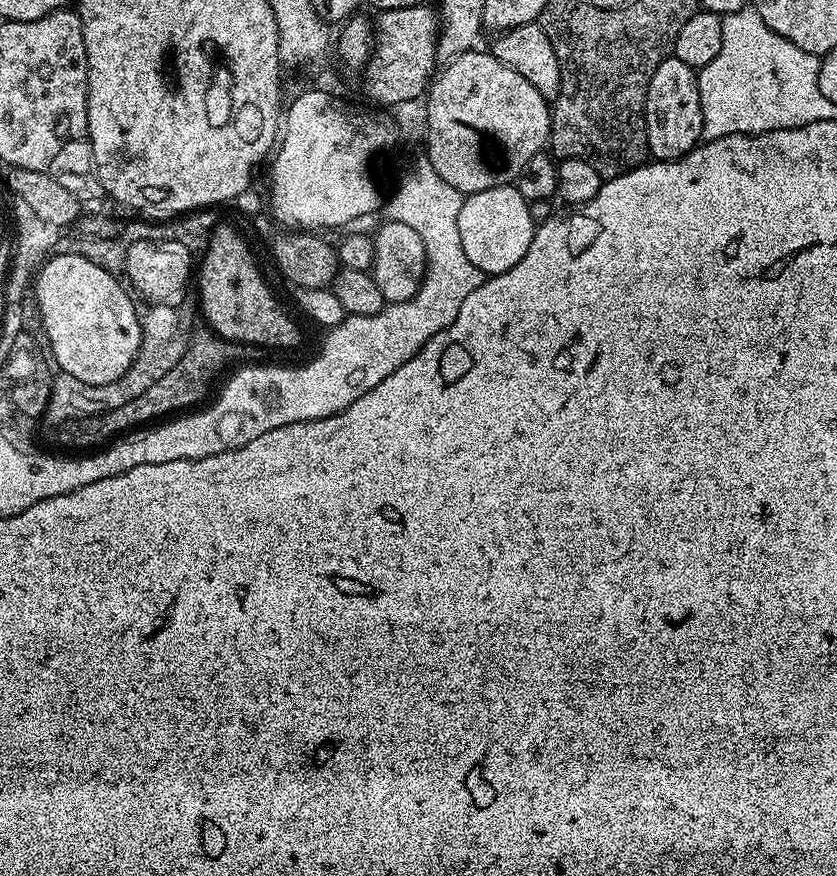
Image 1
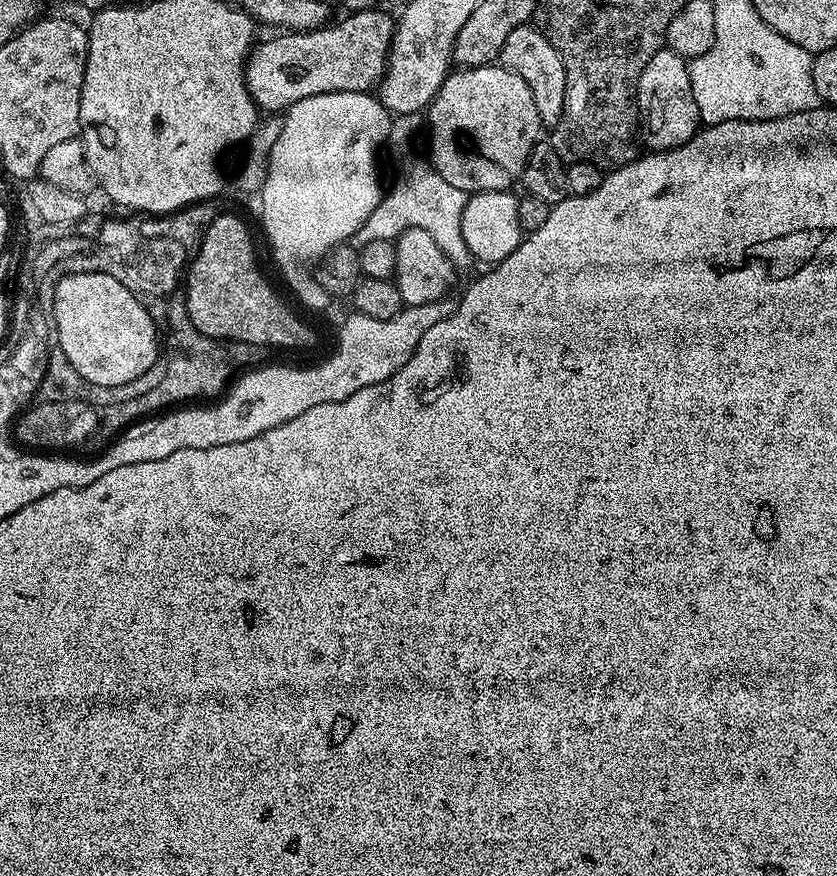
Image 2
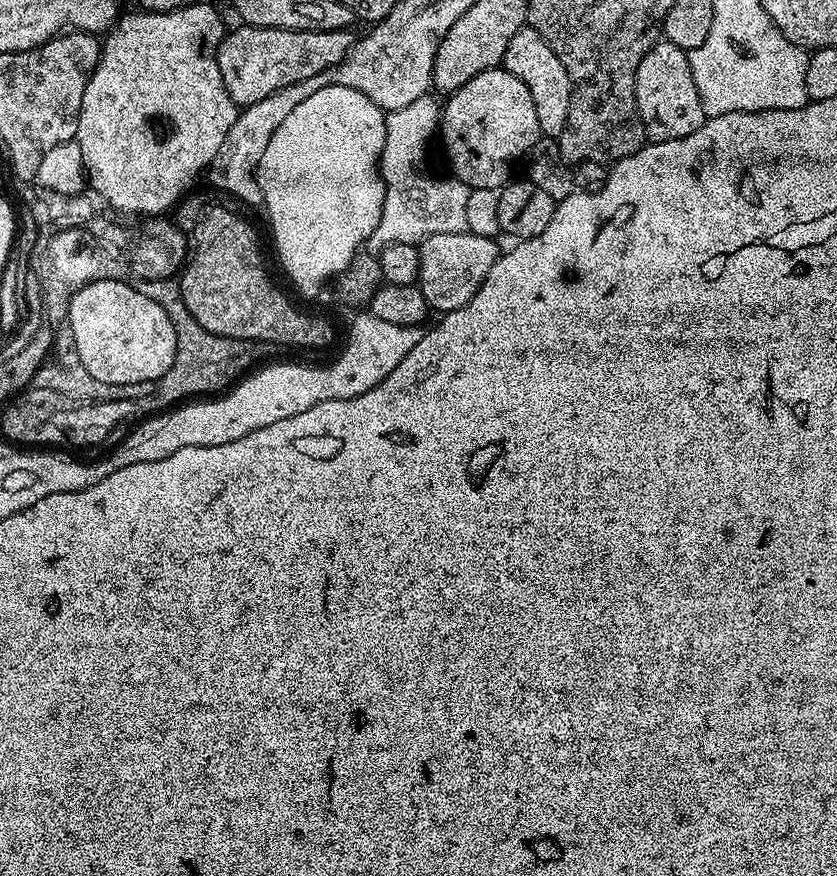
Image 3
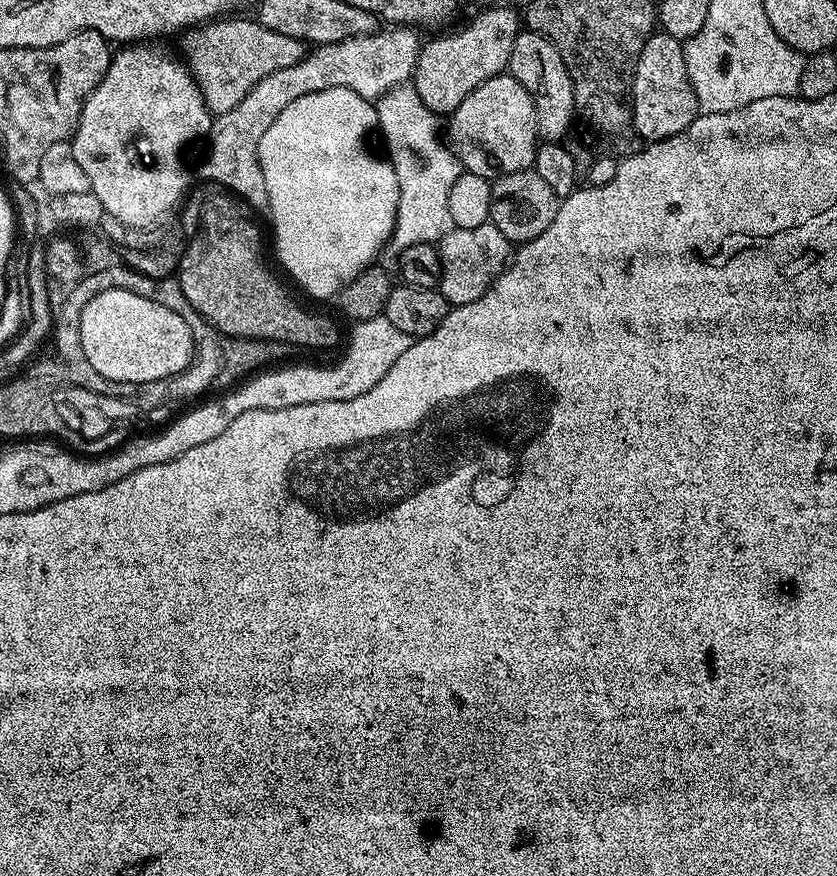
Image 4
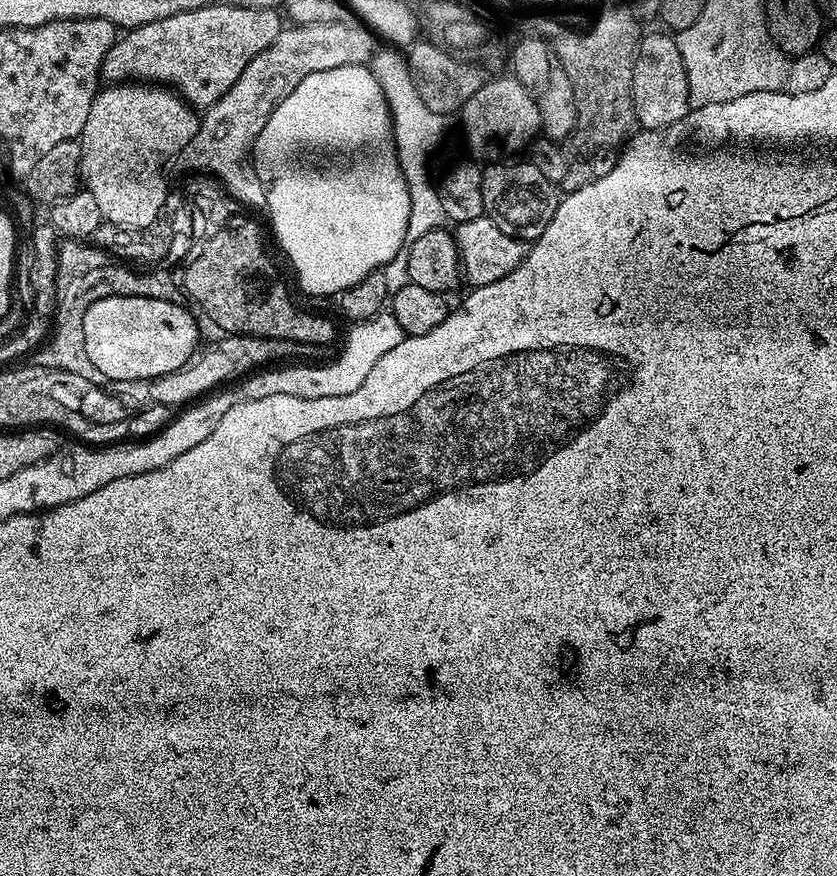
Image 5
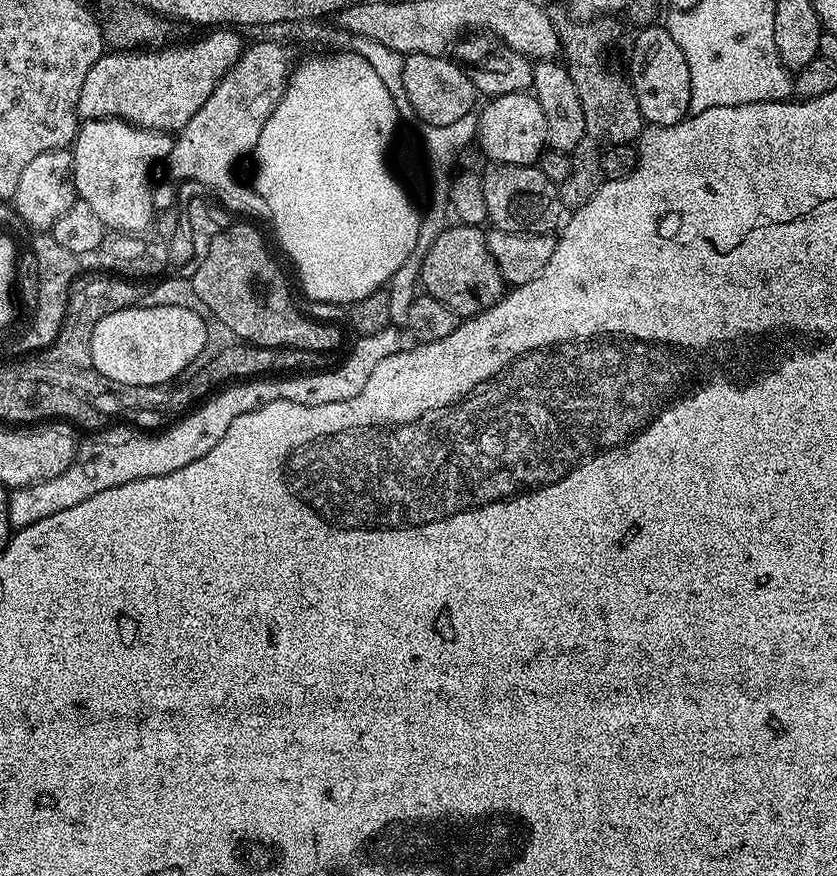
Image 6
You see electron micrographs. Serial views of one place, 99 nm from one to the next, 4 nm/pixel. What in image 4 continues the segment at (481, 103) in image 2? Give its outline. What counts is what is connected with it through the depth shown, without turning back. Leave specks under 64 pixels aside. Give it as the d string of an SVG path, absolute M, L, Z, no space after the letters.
M501 74L482 82L482 86L466 94L462 106L450 114L449 120L447 139L458 149L461 165L474 175L505 176L525 171L533 163L538 147L536 111L530 94L514 77Z

